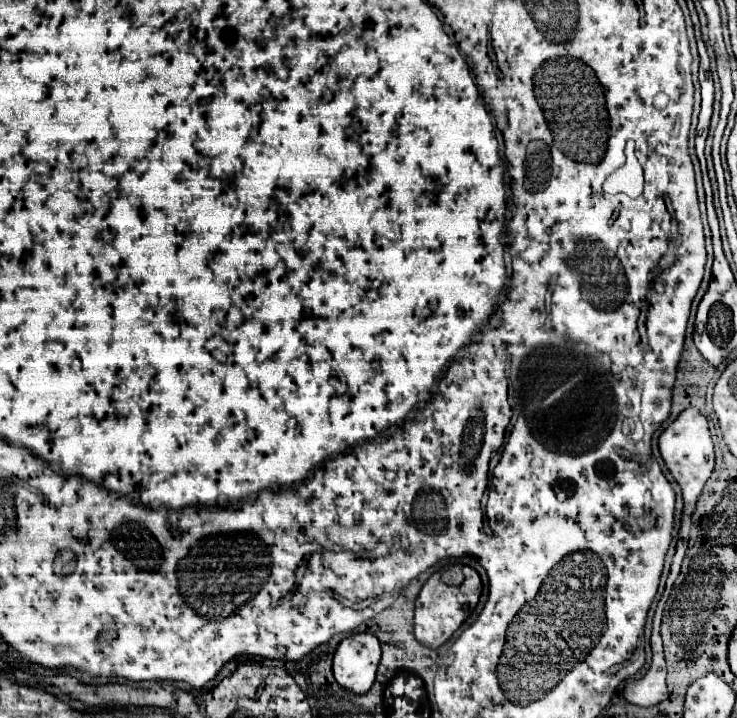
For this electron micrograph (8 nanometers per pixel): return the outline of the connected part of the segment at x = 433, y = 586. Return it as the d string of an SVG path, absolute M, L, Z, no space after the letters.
M463 567L463 573L465 573L465 581L457 587L443 583L439 573L433 573L431 579L423 585L415 601L415 639L421 645L431 647L431 649L441 647L467 619L467 611L475 609L481 595L481 579L477 571L471 567Z

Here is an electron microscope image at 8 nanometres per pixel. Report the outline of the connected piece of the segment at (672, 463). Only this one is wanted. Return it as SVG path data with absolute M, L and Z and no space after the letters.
M685 409L659 437L659 451L661 457L669 469L669 473L673 475L673 479L679 483L681 491L683 491L683 499L685 499L685 509L683 509L683 519L681 519L681 531L679 531L679 541L677 541L677 553L673 557L671 563L671 573L667 579L667 587L673 587L679 569L681 569L681 561L685 557L687 551L687 543L689 543L689 531L691 531L691 513L695 509L695 503L701 495L703 485L707 483L713 465L715 465L715 453L713 453L713 443L711 443L711 433L709 433L709 425L707 419L697 411L697 409Z

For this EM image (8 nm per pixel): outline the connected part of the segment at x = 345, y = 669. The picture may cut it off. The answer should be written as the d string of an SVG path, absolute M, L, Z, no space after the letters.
M351 635L345 637L335 651L333 675L343 689L363 695L375 683L379 661L381 647L375 635Z

